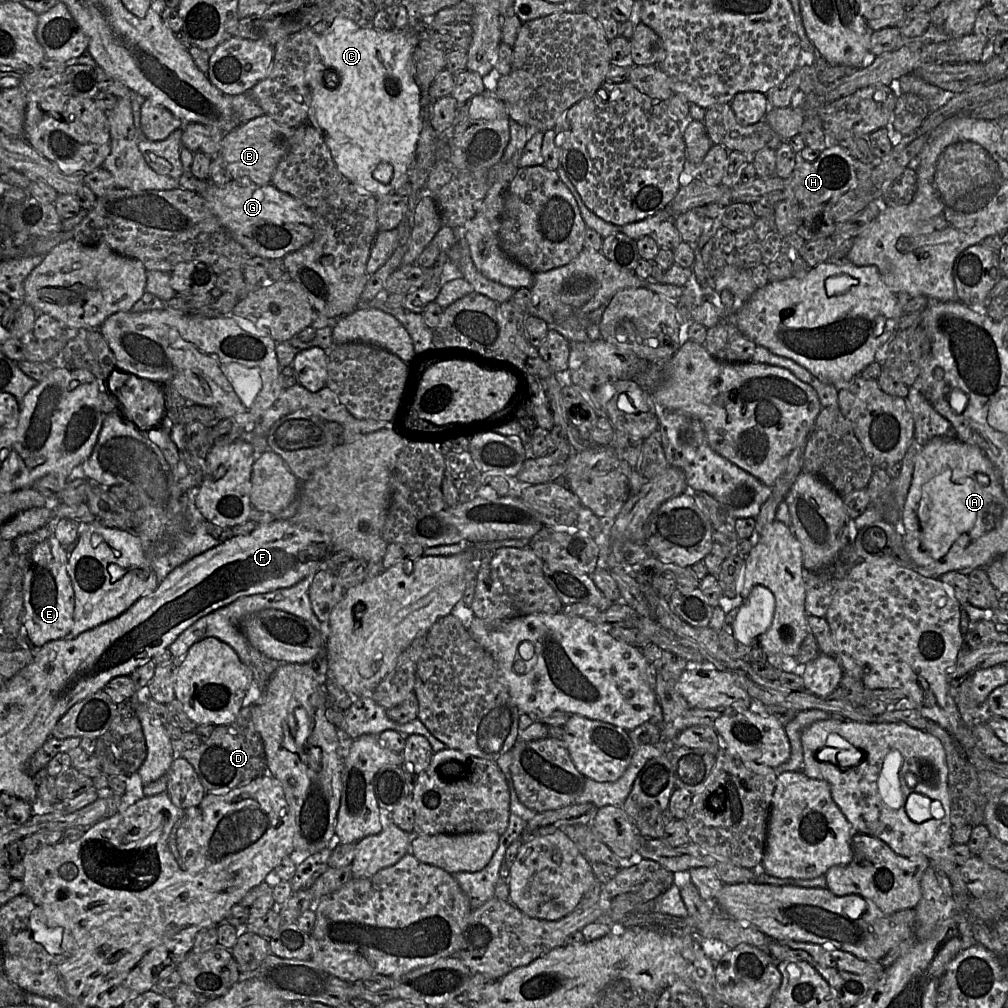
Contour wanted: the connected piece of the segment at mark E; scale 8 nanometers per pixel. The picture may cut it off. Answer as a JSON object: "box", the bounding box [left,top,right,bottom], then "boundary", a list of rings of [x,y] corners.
{"box":[22,535,75,648],"boundary":[[[54,535],[39,542],[25,554],[22,579],[23,628],[32,644],[38,648],[49,641],[65,638],[73,627],[75,597],[67,564],[65,546]]]}

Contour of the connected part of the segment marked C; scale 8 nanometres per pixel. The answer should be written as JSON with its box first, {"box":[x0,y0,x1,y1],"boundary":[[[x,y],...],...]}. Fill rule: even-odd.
{"box":[306,17,425,197],"boundary":[[[338,17],[320,33],[317,58],[306,69],[306,81],[311,91],[308,123],[322,134],[343,177],[362,186],[375,197],[396,193],[407,182],[408,170],[423,128],[422,106],[425,106],[425,98],[413,77],[413,53],[421,40],[418,29],[423,30],[420,21],[422,19],[404,29],[381,32]],[[329,73],[334,75],[335,81],[327,80]],[[384,166],[391,166],[393,170],[389,183],[374,177],[374,173]]]}

